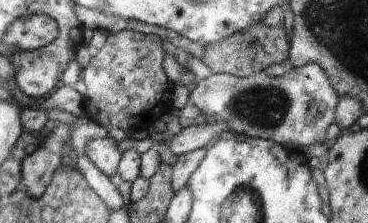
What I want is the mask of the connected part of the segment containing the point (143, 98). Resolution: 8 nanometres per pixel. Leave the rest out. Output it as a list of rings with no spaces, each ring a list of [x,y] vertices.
[[[125,30],[107,32],[107,37],[104,47],[98,49],[83,72],[82,84],[86,86],[83,94],[87,104],[85,107],[87,116],[107,129],[112,127],[124,127],[133,131],[148,129],[155,120],[162,119],[174,109],[172,105],[174,84],[166,76],[162,66],[166,53],[155,35]]]

